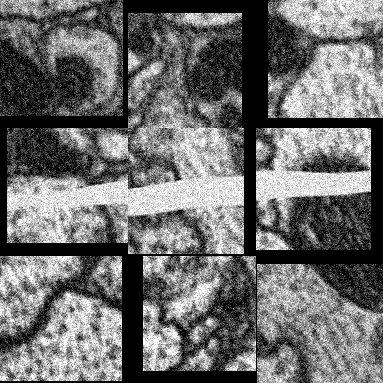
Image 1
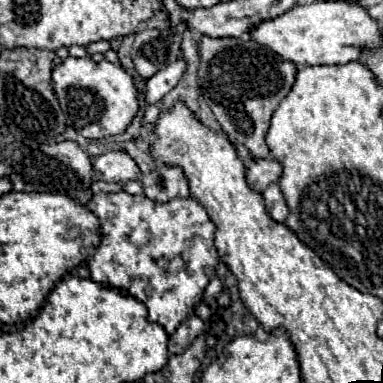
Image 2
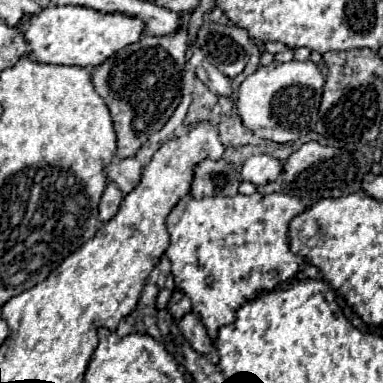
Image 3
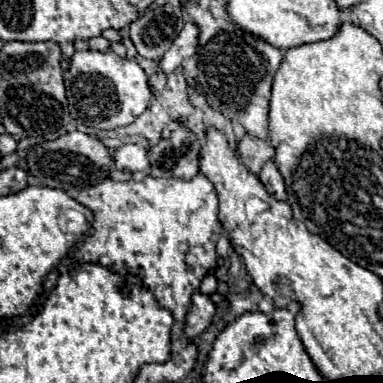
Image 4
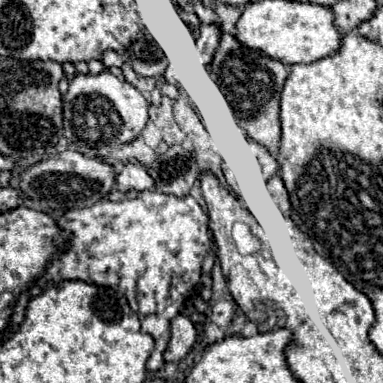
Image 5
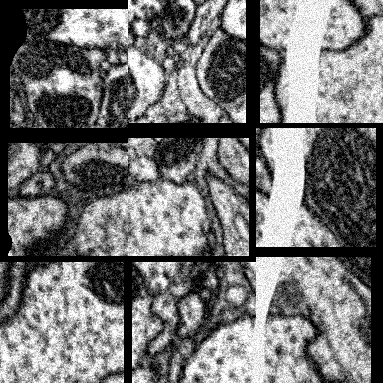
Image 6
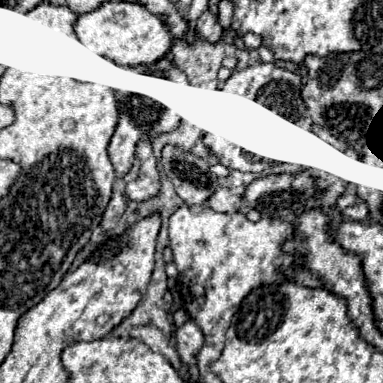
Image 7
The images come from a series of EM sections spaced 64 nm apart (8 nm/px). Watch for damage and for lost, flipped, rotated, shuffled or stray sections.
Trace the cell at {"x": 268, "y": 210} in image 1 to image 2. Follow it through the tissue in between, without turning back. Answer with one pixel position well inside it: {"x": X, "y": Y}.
{"x": 275, "y": 204}

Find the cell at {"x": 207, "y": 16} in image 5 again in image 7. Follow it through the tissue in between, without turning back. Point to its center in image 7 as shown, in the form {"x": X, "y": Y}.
{"x": 198, "y": 7}

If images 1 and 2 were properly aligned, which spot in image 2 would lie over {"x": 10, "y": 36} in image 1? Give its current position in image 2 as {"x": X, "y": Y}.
{"x": 16, "y": 66}

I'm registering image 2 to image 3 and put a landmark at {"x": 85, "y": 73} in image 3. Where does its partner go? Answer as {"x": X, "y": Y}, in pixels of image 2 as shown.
{"x": 297, "y": 73}

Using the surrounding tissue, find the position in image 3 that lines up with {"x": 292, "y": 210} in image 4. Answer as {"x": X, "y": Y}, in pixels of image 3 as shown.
{"x": 94, "y": 231}

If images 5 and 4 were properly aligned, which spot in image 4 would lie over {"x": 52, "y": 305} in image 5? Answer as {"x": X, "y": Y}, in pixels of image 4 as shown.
{"x": 70, "y": 286}

